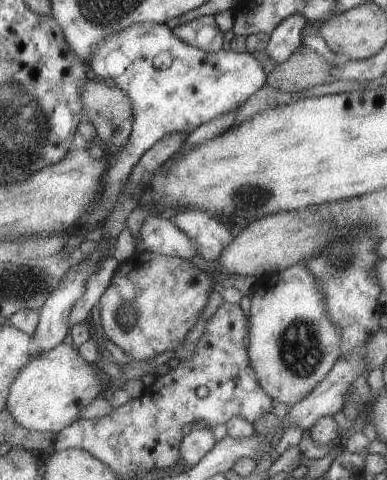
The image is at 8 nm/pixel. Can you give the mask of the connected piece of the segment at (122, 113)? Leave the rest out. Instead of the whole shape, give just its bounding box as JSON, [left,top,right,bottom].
[83,80,133,146]

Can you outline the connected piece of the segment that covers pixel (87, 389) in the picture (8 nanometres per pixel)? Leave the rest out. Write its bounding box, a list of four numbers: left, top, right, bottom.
[8,341,104,434]

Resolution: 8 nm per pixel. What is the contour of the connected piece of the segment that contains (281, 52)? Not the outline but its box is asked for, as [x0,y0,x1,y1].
[265,14,308,62]

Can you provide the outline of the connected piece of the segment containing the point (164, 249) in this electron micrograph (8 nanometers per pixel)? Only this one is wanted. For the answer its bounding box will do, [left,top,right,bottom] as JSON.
[136,214,199,261]

